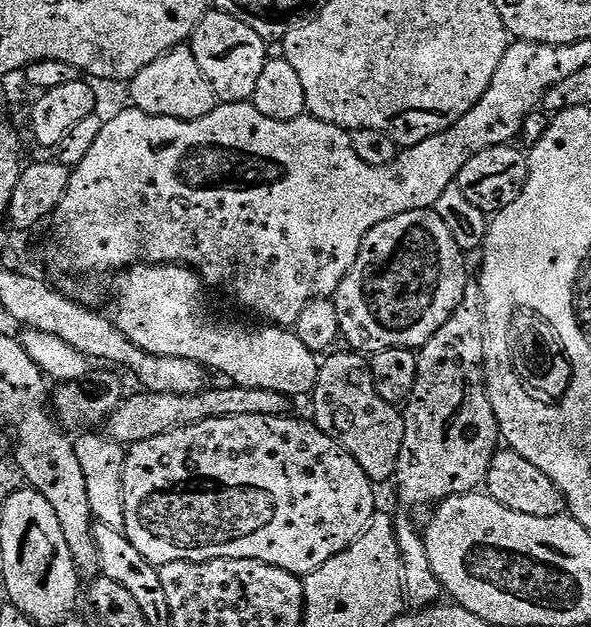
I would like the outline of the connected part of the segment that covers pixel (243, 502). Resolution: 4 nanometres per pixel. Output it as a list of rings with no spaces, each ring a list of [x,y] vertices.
[[[232,415],[220,419],[204,419],[195,425],[182,425],[179,429],[170,429],[166,433],[156,435],[152,439],[144,439],[140,443],[129,446],[124,463],[124,519],[126,538],[155,567],[181,561],[215,561],[216,559],[252,559],[260,563],[268,563],[272,567],[280,567],[289,573],[305,575],[315,573],[328,559],[340,555],[354,544],[370,527],[376,516],[374,510],[374,489],[370,477],[356,463],[351,453],[346,452],[324,431],[320,431],[313,420],[297,421],[291,415],[273,417],[272,415]]]

